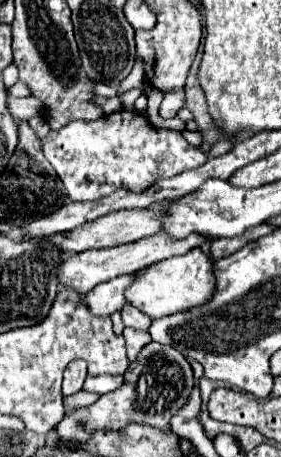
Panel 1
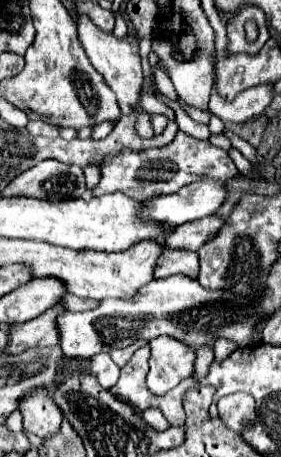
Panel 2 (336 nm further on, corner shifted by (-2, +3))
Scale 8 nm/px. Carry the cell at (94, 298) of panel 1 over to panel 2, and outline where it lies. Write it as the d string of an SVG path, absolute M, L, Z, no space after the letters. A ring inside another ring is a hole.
M55 305L47 309L43 315L25 321L15 323L9 327L9 347L7 351L13 355L19 355L31 347L53 347L59 345L59 329L57 329L57 317L65 311L61 305Z

